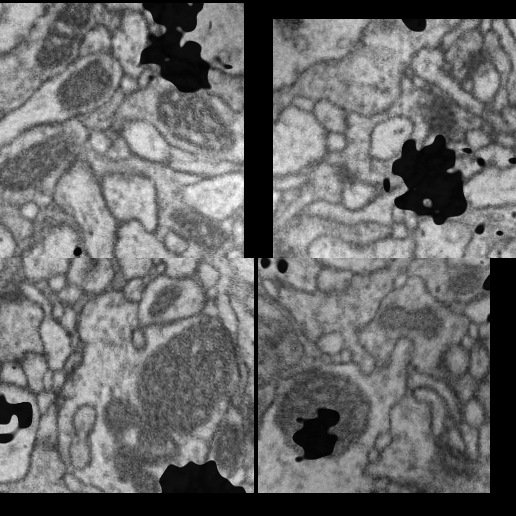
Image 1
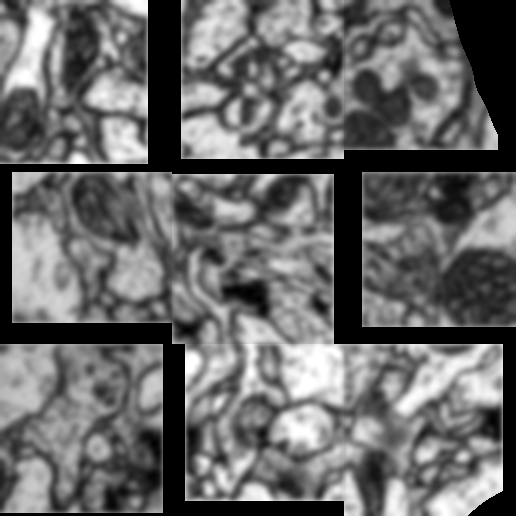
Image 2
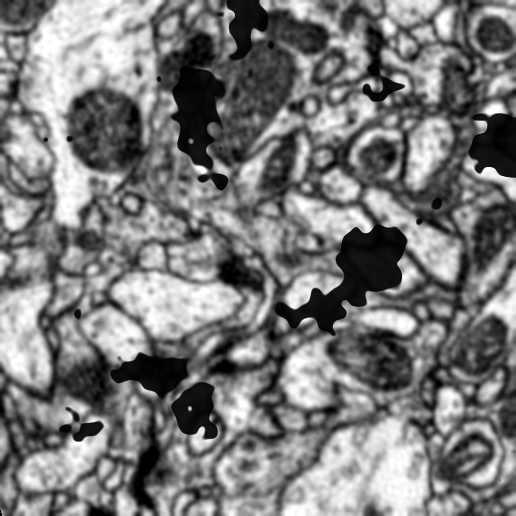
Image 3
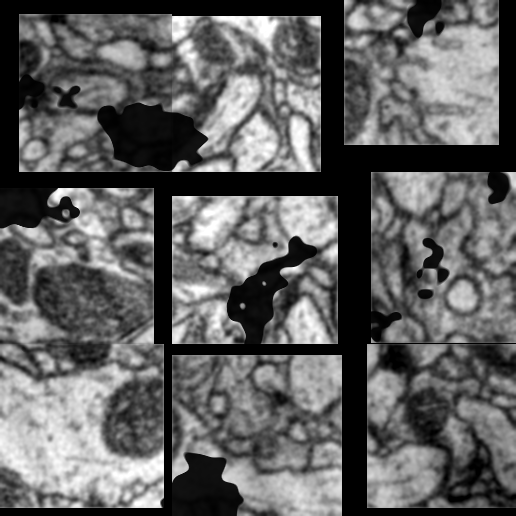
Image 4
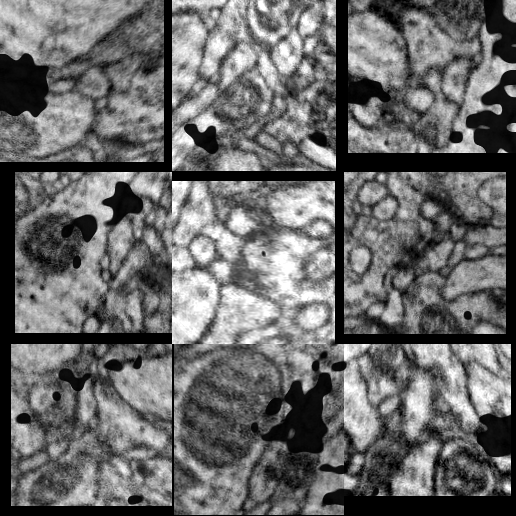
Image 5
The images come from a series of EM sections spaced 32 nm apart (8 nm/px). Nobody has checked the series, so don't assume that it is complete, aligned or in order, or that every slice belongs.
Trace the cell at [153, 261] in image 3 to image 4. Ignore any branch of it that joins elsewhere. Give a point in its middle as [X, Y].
[270, 379]

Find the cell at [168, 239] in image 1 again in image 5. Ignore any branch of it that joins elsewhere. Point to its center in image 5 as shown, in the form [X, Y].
[42, 397]

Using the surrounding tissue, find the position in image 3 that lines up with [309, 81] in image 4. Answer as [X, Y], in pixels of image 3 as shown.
[445, 353]

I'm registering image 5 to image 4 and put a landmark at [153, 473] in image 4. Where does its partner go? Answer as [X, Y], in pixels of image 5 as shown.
[98, 243]

